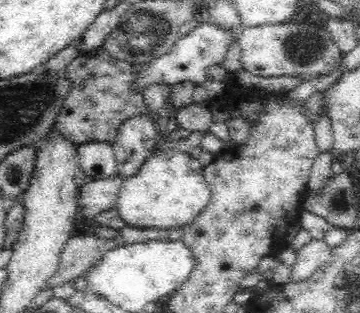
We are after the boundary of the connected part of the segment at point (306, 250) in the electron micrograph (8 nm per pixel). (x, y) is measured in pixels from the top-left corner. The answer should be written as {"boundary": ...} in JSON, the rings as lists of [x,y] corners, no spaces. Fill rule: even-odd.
{"boundary":[[[313,238],[297,250],[297,260],[292,266],[292,281],[308,278],[331,259],[332,247],[323,239]]]}

